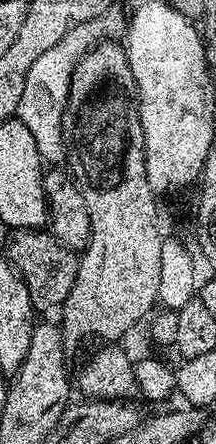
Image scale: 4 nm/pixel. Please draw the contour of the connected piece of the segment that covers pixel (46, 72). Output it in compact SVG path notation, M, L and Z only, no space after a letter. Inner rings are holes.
M88 23L69 30L61 43L56 43L49 47L49 51L37 55L37 63L33 63L33 67L29 67L29 75L25 75L25 92L21 95L17 116L21 123L25 123L25 127L29 127L44 162L59 163L64 160L63 116L71 90L71 76L87 50L96 44L95 27Z

